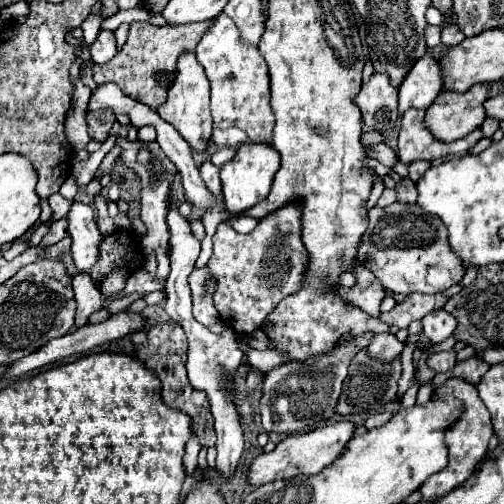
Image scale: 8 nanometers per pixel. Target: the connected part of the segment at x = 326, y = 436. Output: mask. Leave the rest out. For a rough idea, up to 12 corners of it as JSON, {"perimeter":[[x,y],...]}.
{"perimeter":[[356,424],[286,436],[260,454],[248,482],[318,474],[346,452]]}

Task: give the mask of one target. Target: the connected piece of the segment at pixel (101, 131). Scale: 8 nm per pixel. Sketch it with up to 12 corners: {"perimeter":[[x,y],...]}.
{"perimeter":[[110,110],[88,114],[88,132],[106,140],[116,116]]}

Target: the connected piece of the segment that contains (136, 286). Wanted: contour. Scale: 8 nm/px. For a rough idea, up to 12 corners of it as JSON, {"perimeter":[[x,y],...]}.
{"perimeter":[[140,268],[128,278],[124,296],[154,292],[158,282]]}

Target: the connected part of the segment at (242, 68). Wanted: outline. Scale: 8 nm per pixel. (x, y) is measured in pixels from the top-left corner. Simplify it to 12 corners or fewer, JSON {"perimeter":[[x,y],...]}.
{"perimeter":[[220,12],[196,46],[214,128],[272,142],[270,78]]}

